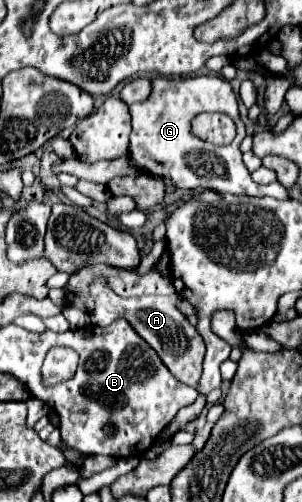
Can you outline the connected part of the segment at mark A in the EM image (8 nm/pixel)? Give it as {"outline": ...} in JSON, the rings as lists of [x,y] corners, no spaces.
{"outline":[[[104,280],[94,282],[90,286],[90,294],[96,296],[96,308],[90,314],[92,324],[108,326],[116,318],[126,318],[132,324],[132,328],[156,350],[156,354],[160,356],[164,366],[168,366],[168,370],[174,374],[174,378],[196,388],[200,374],[202,374],[202,360],[204,360],[206,346],[204,346],[204,340],[200,338],[200,334],[196,332],[196,328],[186,320],[186,316],[182,312],[178,312],[176,294],[120,298],[104,284]]]}

